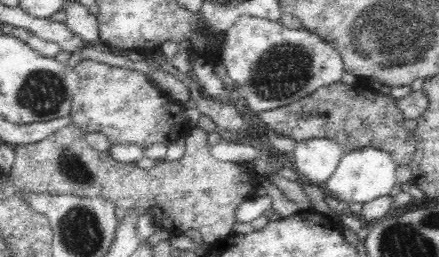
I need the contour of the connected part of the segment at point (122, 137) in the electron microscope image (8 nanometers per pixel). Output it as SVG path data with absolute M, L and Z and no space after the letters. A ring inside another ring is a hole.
M82 60L74 68L80 78L80 85L72 99L70 118L72 118L72 123L82 129L85 134L104 134L111 145L124 143L147 148L155 143L168 144L180 139L180 137L185 138L192 129L188 120L184 117L182 103L178 105L176 100L162 97L158 88L150 87L150 83L146 81L146 76L142 75L142 72L138 72L138 70L128 71L126 67L108 65L104 62L92 60Z

